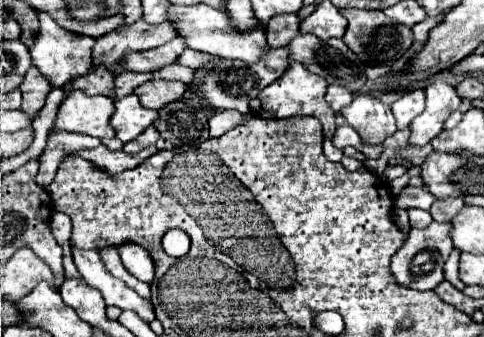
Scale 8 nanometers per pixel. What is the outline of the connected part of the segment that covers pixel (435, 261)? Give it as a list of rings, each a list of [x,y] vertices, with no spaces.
[[[432,222],[424,230],[412,228],[408,240],[404,242],[404,246],[392,256],[390,270],[392,270],[394,278],[396,278],[396,282],[400,282],[402,286],[412,286],[416,290],[432,290],[432,288],[436,288],[444,280],[442,266],[448,260],[452,248],[454,248],[452,240],[450,240],[450,230],[452,230],[450,222],[444,222],[444,224]]]

